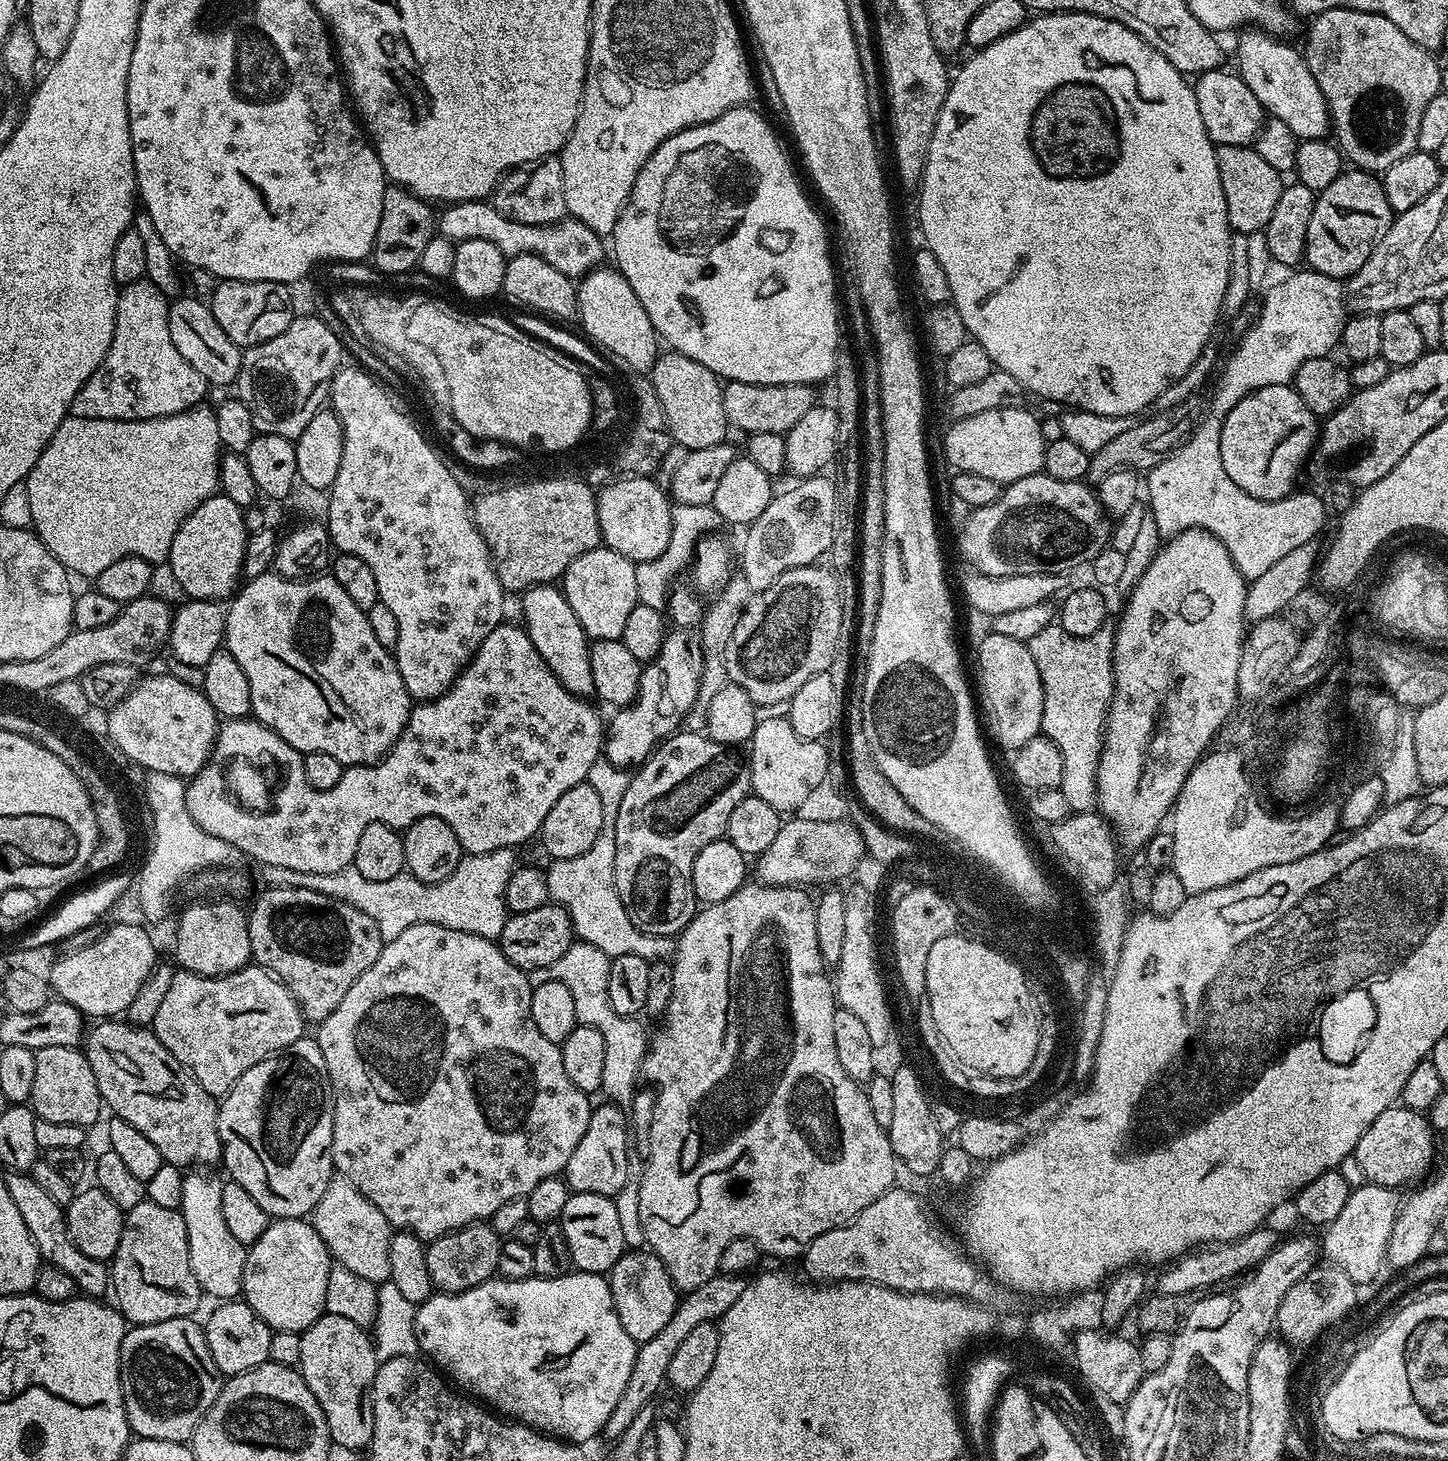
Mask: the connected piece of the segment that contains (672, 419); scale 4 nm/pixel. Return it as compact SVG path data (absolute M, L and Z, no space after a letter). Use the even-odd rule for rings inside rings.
M664 350L657 355L650 377L664 411L668 433L675 443L693 452L706 450L706 446L718 446L729 439L726 406L722 406L722 381L706 370L702 362L694 362L694 358L686 358L686 354L681 352Z

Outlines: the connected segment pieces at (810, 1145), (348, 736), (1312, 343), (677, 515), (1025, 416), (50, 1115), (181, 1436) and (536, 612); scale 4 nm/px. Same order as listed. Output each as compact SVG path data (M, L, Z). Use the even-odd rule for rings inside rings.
M746 882L742 887L730 894L730 898L726 898L717 904L705 904L697 911L692 920L679 933L676 940L676 951L670 961L672 973L674 974L674 990L670 994L670 1002L668 1008L664 1011L662 1023L664 1029L657 1036L653 1035L650 1040L650 1047L644 1061L640 1067L640 1075L646 1081L653 1080L656 1083L656 1105L652 1108L652 1121L648 1124L648 1156L646 1152L646 1163L643 1165L641 1174L641 1184L638 1190L638 1207L641 1215L642 1232L645 1234L644 1243L650 1249L652 1255L666 1266L666 1270L672 1279L672 1285L676 1287L677 1293L683 1294L694 1290L697 1286L702 1286L702 1282L710 1282L710 1278L714 1278L720 1272L720 1259L722 1258L722 1250L726 1246L730 1246L730 1242L734 1238L750 1238L760 1247L761 1253L772 1256L796 1256L803 1257L804 1252L808 1249L808 1244L814 1238L818 1238L818 1234L826 1234L826 1230L834 1230L842 1227L843 1224L850 1223L855 1216L862 1210L866 1210L866 1206L870 1206L870 1202L878 1202L878 1198L882 1198L882 1194L889 1192L897 1183L896 1168L898 1169L898 1161L894 1150L890 1146L890 1138L887 1131L878 1126L878 1122L874 1119L874 1113L870 1110L870 1102L868 1101L867 1091L861 1085L857 1084L854 1078L850 1078L846 1074L846 1070L842 1070L842 1062L838 1062L838 1050L834 1050L834 1014L838 1007L838 1001L834 995L834 984L824 971L826 965L822 954L818 950L818 930L814 930L814 907L813 897L808 897L803 887L800 886L777 886L775 884L762 884L759 882Z
M269 570L258 574L258 578L248 580L231 597L230 603L227 605L224 614L223 647L227 648L230 654L234 654L238 666L242 666L242 674L246 674L246 683L250 686L251 715L258 723L265 724L270 730L274 730L274 734L278 734L301 754L318 750L321 754L330 754L333 758L338 758L338 762L342 762L345 766L374 764L388 755L388 751L396 745L396 740L408 725L408 715L412 713L414 701L408 695L406 682L402 682L402 674L398 674L395 655L389 649L384 648L382 642L378 642L374 630L370 630L367 611L354 606L350 594L346 594L346 590L342 590L342 586L338 586L338 582L331 574L289 578L281 576L275 570Z
M1311 270L1293 271L1285 280L1280 280L1264 296L1264 305L1260 308L1260 317L1251 321L1250 327L1239 337L1240 345L1232 352L1228 361L1223 361L1220 381L1212 392L1212 401L1206 404L1206 415L1192 430L1192 435L1180 447L1175 448L1162 463L1154 466L1146 476L1146 508L1150 520L1156 523L1161 537L1171 538L1187 528L1205 528L1214 534L1226 546L1230 558L1234 558L1234 566L1244 575L1245 581L1251 582L1258 574L1266 574L1274 562L1286 558L1290 550L1298 550L1298 546L1306 546L1317 539L1316 535L1324 528L1328 520L1328 508L1320 496L1312 492L1293 491L1285 500L1269 502L1259 500L1246 490L1234 486L1230 482L1230 474L1226 474L1226 466L1222 466L1222 426L1226 414L1242 402L1254 390L1262 390L1266 386L1279 384L1291 385L1298 374L1298 366L1302 362L1310 362L1310 358L1322 358L1329 355L1340 342L1340 332L1346 319L1346 288L1335 276L1327 276Z
M675 503L671 510L671 534L666 550L658 558L636 564L638 602L662 610L669 601L672 590L670 586L683 571L685 573L691 567L692 561L695 560L697 542L701 537L719 531L723 524L721 515L709 504L694 506Z
M1027 407L999 408L986 410L982 414L974 414L957 419L956 424L948 428L944 436L944 456L953 464L956 472L969 472L982 474L986 478L994 478L1001 486L1013 484L1018 478L1026 478L1041 471L1044 466L1044 439L1040 429L1040 420L1032 412L1027 412Z
M46 1046L35 1049L34 1090L30 1107L37 1117L46 1122L62 1122L69 1126L91 1129L91 1124L102 1112L102 1101L94 1070L80 1048Z
M174 1318L166 1322L138 1324L124 1333L120 1347L120 1381L124 1395L124 1409L128 1427L141 1440L158 1442L191 1441L198 1422L214 1406L222 1387L222 1377L214 1358L210 1358L210 1346L206 1346L203 1327L192 1318Z
M555 583L536 584L533 588L524 589L519 600L524 611L523 627L530 642L534 642L534 650L542 654L542 662L550 666L554 678L558 678L566 690L576 696L591 697L594 693L594 670L590 670L590 641L582 630L582 622L578 622L574 610L570 610L570 602L563 591Z

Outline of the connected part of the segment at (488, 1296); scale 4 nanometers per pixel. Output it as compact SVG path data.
M581 1271L571 1272L562 1278L554 1279L531 1276L520 1280L506 1280L496 1276L465 1292L436 1292L417 1307L416 1332L417 1342L420 1344L419 1351L437 1369L447 1373L465 1393L484 1399L489 1405L494 1404L492 1406L503 1415L512 1417L545 1435L555 1436L557 1439L575 1444L586 1444L586 1441L603 1431L605 1422L609 1420L610 1414L614 1414L614 1406L618 1406L618 1399L632 1377L638 1347L637 1341L630 1338L622 1327L621 1319L618 1318L616 1307L613 1304L612 1288L607 1279L601 1273Z

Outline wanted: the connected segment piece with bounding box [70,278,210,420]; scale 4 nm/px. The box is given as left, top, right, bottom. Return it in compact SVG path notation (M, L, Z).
M147 278L125 284L119 289L116 298L116 325L110 342L110 350L106 350L106 358L98 366L98 370L78 390L70 409L71 415L82 418L102 418L103 420L149 420L162 418L170 414L186 412L197 407L210 385L174 346L170 339L168 325L169 297L154 282Z

